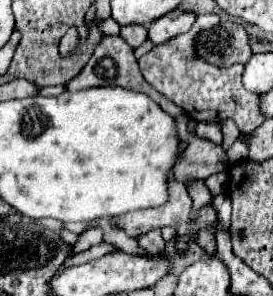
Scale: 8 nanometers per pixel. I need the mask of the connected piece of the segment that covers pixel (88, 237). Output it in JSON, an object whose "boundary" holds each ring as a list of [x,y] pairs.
{"boundary":[[[96,227],[96,229],[88,229],[84,231],[82,235],[78,235],[78,241],[72,245],[72,253],[80,253],[80,251],[86,251],[90,249],[92,245],[100,243],[102,241],[102,229]]]}

